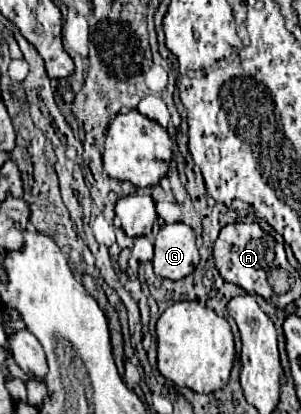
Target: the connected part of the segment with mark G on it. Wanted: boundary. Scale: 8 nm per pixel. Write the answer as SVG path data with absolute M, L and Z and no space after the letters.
M186 223L160 227L154 241L154 273L166 279L184 279L200 261L196 235Z

